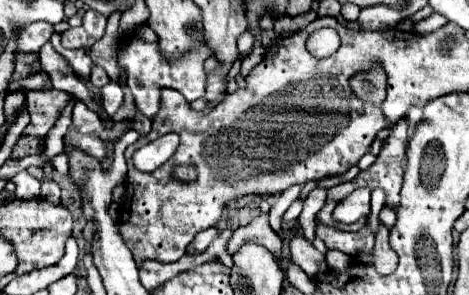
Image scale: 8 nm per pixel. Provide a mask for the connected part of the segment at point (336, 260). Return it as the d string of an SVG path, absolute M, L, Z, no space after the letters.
M329 250L325 254L325 258L327 258L327 264L329 264L331 270L345 270L353 262L347 254L341 254L341 252L335 252L335 250Z

